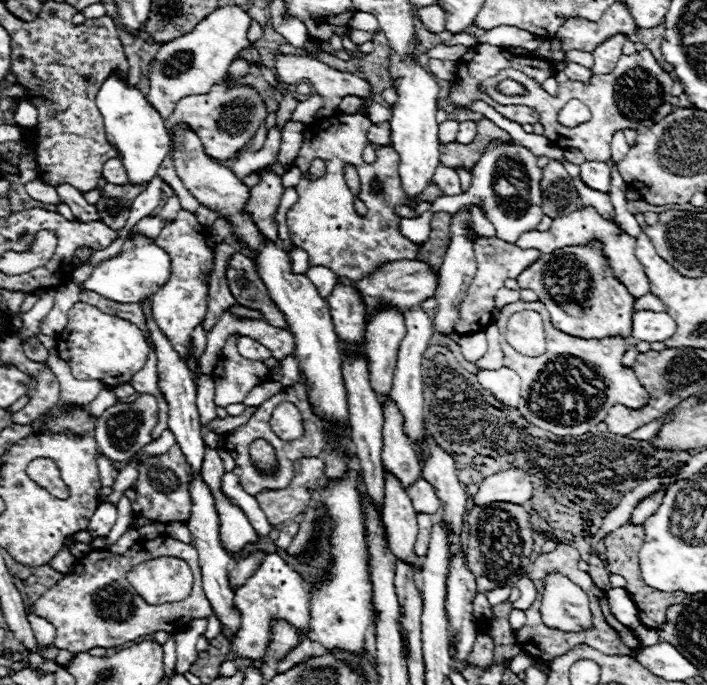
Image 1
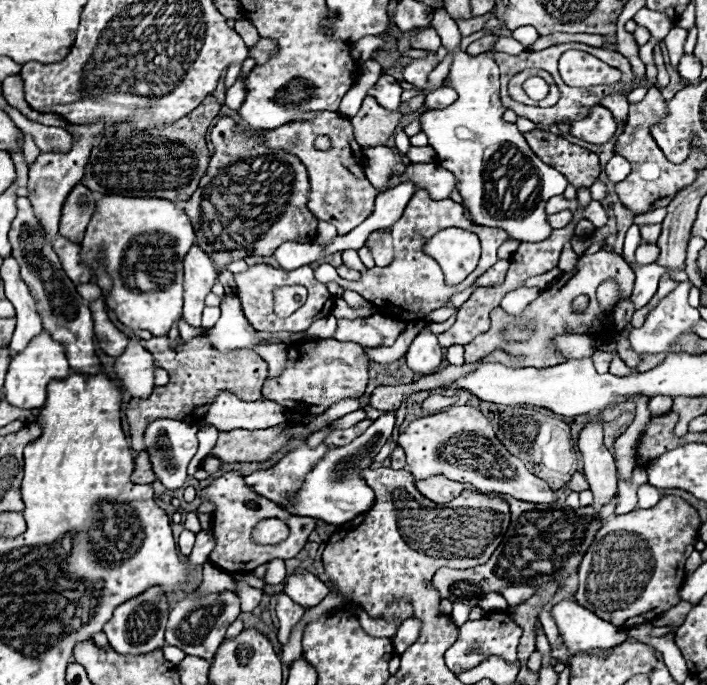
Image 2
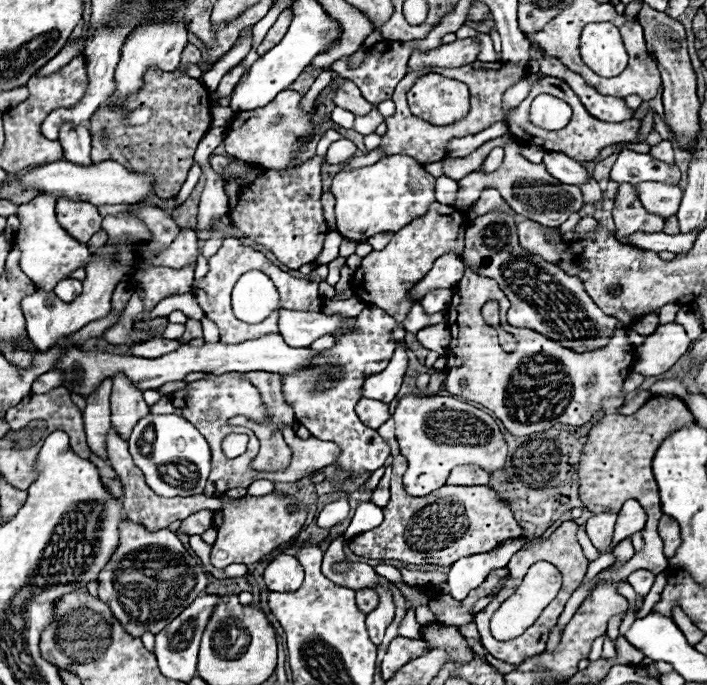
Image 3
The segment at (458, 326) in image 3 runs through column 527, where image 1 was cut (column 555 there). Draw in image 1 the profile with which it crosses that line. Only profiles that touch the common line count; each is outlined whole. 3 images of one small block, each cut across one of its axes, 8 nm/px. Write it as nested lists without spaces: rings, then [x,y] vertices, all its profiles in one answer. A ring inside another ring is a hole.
[[[540,300],[514,302],[506,306],[496,322],[500,334],[504,334],[508,318],[520,310],[536,310],[544,318],[546,332],[546,352],[538,358],[518,354],[508,342],[500,344],[504,352],[504,366],[514,370],[522,380],[522,402],[518,404],[518,410],[528,422],[556,436],[582,436],[592,432],[598,422],[604,422],[608,408],[622,404],[638,410],[648,402],[648,392],[636,378],[634,370],[622,364],[622,356],[628,346],[624,336],[588,340],[564,334],[550,324],[546,306]]]

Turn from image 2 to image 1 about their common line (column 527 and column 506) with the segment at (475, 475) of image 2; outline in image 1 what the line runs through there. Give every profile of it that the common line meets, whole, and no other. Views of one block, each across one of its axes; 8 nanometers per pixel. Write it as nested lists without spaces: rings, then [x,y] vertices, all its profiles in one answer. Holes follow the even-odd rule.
[[[508,468],[498,474],[486,476],[480,482],[480,490],[474,496],[474,504],[488,504],[488,502],[512,502],[524,504],[532,498],[532,482],[530,476],[522,468]]]

